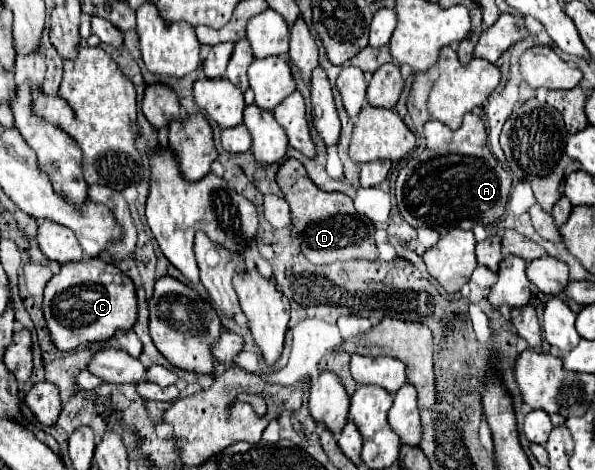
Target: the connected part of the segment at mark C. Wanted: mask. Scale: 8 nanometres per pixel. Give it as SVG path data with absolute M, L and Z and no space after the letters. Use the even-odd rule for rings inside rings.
M88 258L64 264L60 274L54 276L44 288L42 310L50 328L52 342L60 350L68 352L78 348L78 344L104 342L114 336L120 348L126 350L130 356L138 358L142 352L140 338L134 330L128 330L136 324L138 318L134 282L122 270L118 270L114 264L104 262L102 258Z

